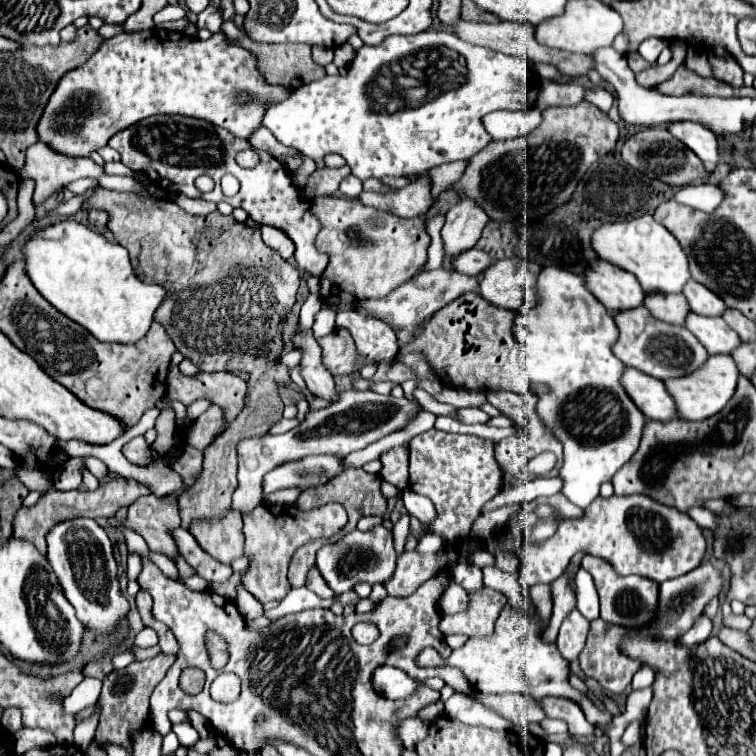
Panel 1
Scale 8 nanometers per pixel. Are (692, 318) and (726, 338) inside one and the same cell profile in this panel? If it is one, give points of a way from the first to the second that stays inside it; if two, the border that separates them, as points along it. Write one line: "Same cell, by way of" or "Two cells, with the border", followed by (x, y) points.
Same cell, by way of (709, 327)

